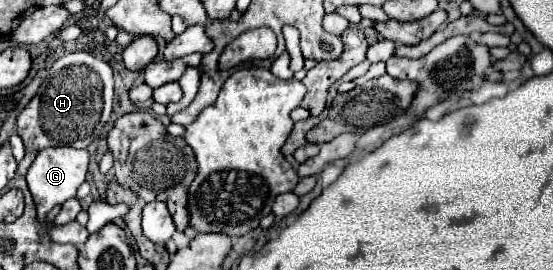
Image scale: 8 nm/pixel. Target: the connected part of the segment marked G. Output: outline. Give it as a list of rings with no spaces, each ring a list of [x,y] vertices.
[[[59,146],[59,148],[45,148],[37,154],[33,160],[29,172],[27,172],[27,184],[33,194],[35,206],[37,206],[37,216],[45,218],[45,214],[57,206],[63,204],[65,200],[73,198],[77,194],[77,188],[85,180],[87,174],[87,164],[89,164],[89,152],[87,150],[77,150],[71,146]]]

